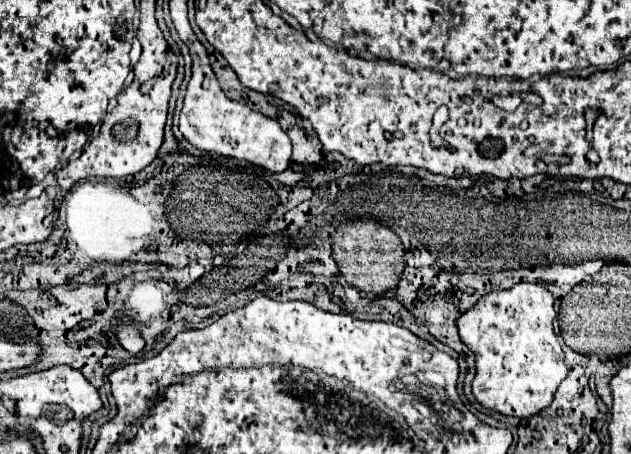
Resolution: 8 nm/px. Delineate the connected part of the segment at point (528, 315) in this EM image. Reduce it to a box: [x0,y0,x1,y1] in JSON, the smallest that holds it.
[456,283,568,419]

